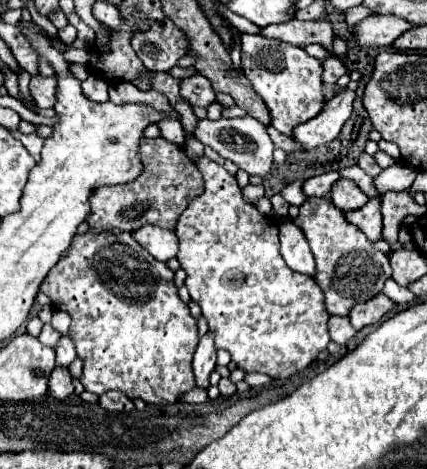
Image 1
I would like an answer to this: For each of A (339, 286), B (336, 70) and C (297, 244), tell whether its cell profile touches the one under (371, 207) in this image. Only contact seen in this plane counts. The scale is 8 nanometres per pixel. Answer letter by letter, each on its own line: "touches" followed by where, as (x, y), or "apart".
A: touches (357, 227)
B: apart
C: apart

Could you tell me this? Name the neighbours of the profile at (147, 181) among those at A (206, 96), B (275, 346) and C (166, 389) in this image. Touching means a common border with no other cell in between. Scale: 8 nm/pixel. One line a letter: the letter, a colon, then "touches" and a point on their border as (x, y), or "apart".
A: apart
B: touches (192, 197)
C: touches (111, 230)

